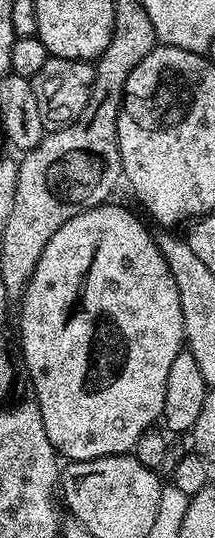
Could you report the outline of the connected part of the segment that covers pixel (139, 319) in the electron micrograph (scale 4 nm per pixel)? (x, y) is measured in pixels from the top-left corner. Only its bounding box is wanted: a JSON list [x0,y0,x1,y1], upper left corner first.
[20,201,185,463]

